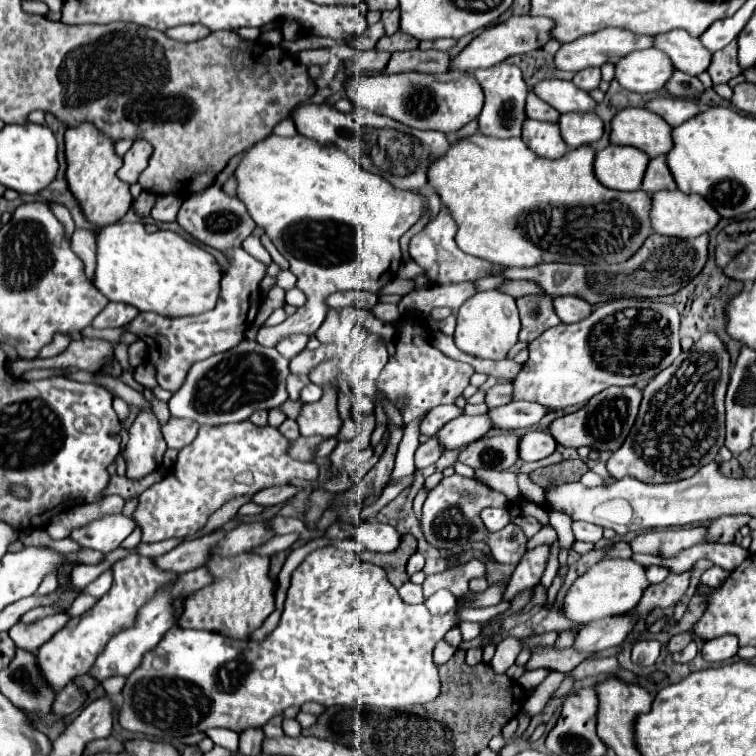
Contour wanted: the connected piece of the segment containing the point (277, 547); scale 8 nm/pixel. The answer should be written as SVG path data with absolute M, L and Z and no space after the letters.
M290 533L290 535L278 535L278 537L272 537L272 539L268 539L266 543L258 545L258 547L254 547L252 551L254 551L256 555L270 557L270 555L274 555L274 553L278 553L278 551L288 549L288 547L290 547L290 545L292 545L296 539L298 539L298 533Z

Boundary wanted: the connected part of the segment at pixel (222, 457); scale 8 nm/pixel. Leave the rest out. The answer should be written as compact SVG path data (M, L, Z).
M240 421L240 423L228 423L228 425L202 425L198 431L198 437L184 447L178 453L178 461L170 473L158 483L154 483L150 489L146 489L140 495L140 503L136 507L136 521L142 527L142 543L154 543L154 541L164 541L170 537L188 537L200 531L208 517L220 509L226 501L246 495L246 493L256 493L274 485L286 485L294 479L304 479L312 481L318 477L318 465L316 463L300 463L294 459L288 459L286 455L288 449L288 439L274 427L258 427L252 425L252 421Z

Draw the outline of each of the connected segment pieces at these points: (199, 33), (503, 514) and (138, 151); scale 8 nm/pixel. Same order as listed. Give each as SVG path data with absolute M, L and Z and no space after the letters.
M178 25L178 27L170 27L164 33L176 41L198 41L204 39L210 33L210 29L204 25Z
M484 509L482 521L488 531L500 531L510 523L510 517L508 517L506 509Z
M136 141L128 153L124 155L124 165L122 169L118 171L118 177L122 181L126 181L128 185L136 183L138 181L138 175L146 169L148 165L148 159L152 155L152 147L146 143L146 141Z

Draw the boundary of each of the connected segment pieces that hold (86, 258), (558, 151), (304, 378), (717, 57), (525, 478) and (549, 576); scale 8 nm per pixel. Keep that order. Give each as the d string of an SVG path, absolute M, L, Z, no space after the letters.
M76 229L72 235L72 251L84 263L84 273L92 281L96 269L96 241L90 229Z
M532 119L524 121L522 141L538 157L546 157L546 159L558 159L568 151L556 123L542 123L542 121L532 121Z
M290 373L288 375L288 393L290 393L290 399L298 399L302 387L306 387L308 383L312 383L308 375L294 375L294 373Z
M736 41L726 45L722 51L714 53L712 67L708 67L708 73L710 73L714 85L728 83L730 79L734 79L742 73L740 67L736 67Z
M518 474L522 494L527 494L527 500L536 504L544 504L544 489L531 481L528 474Z
M555 541L550 544L551 552L548 558L546 570L541 578L541 583L544 587L549 588L552 584L554 577L556 576L556 572L559 568L558 555L560 551L559 541Z

